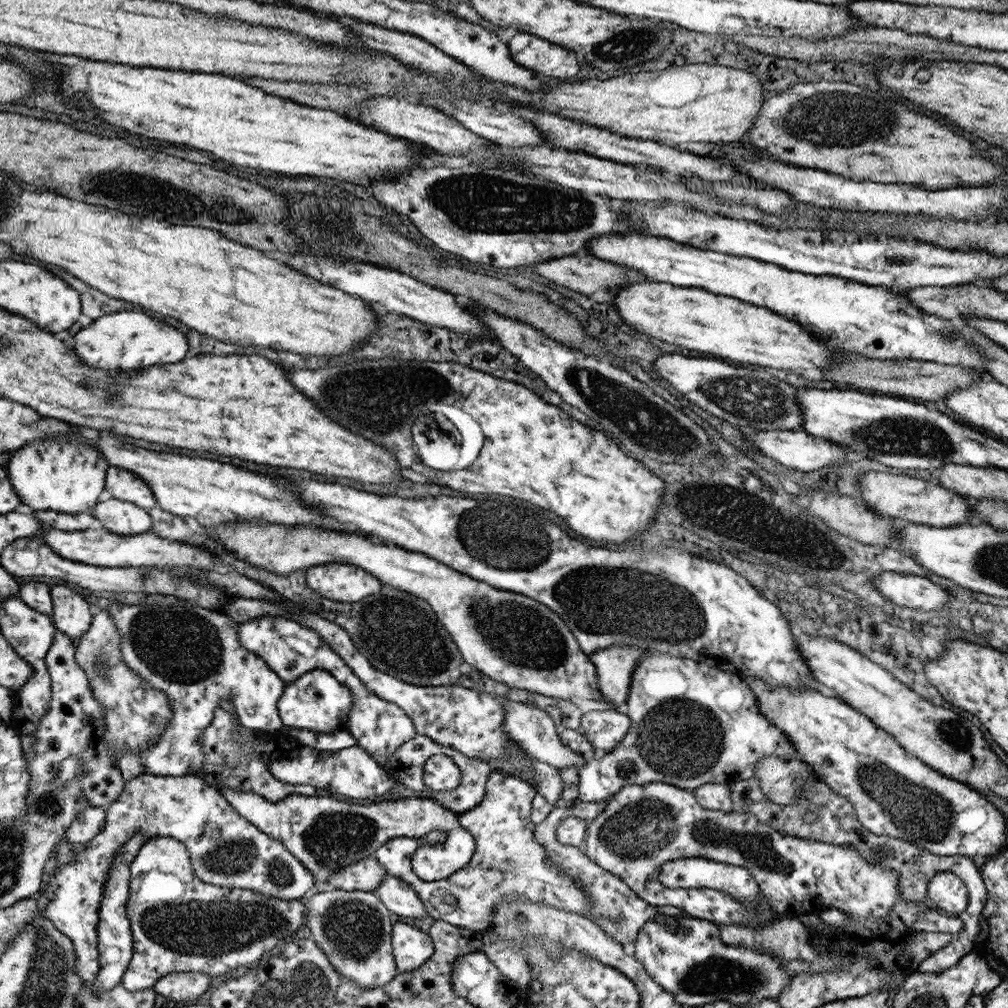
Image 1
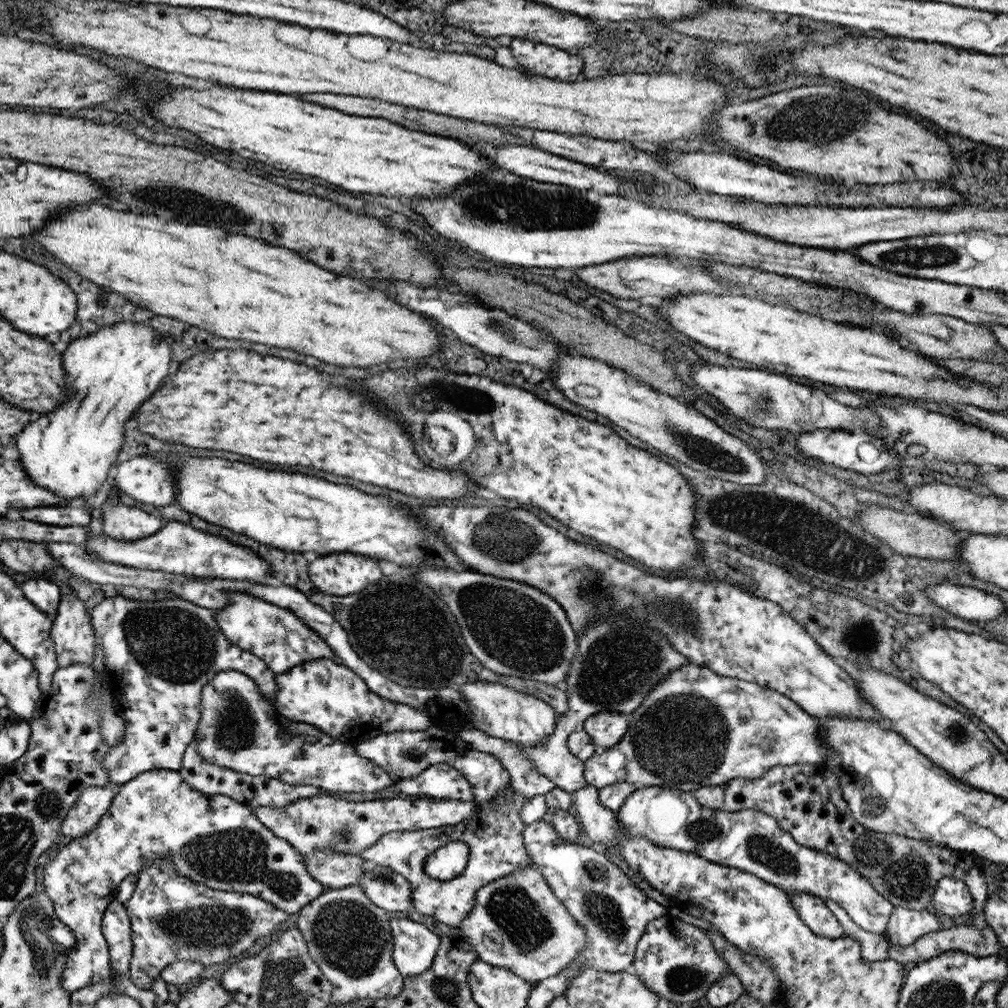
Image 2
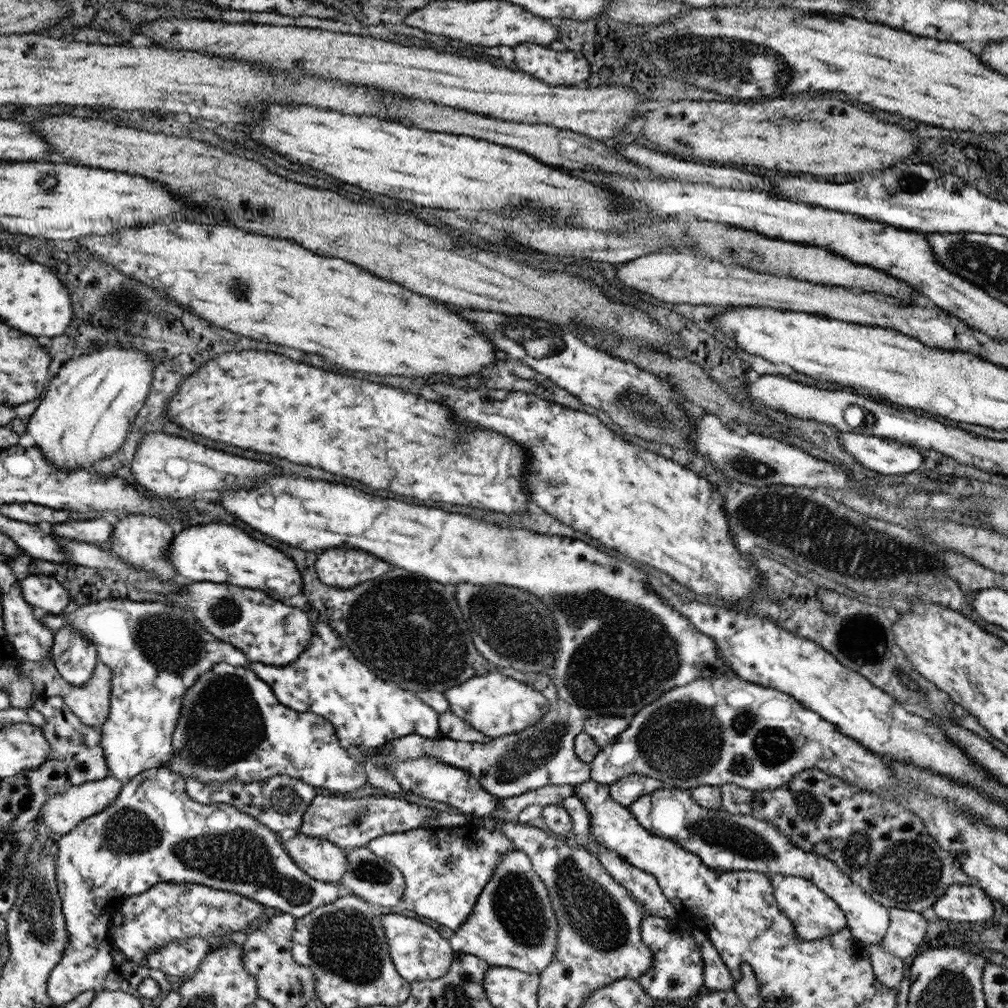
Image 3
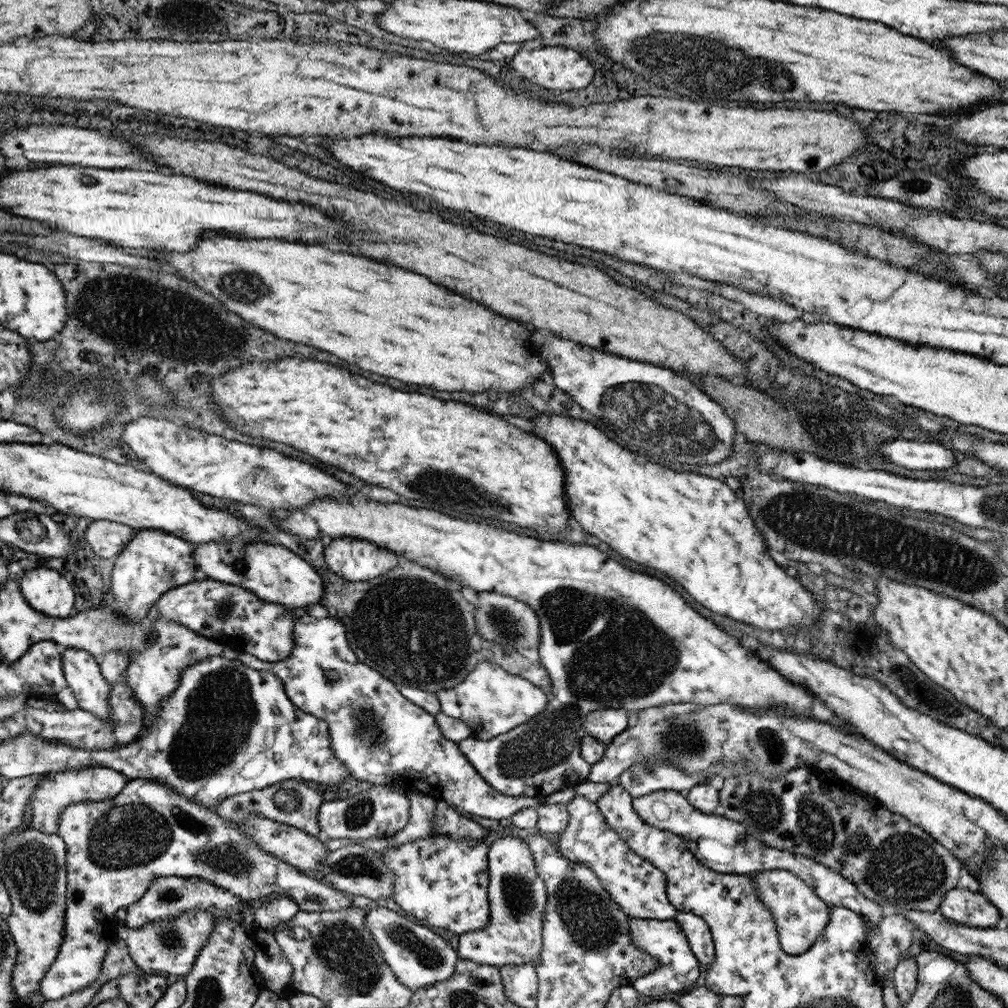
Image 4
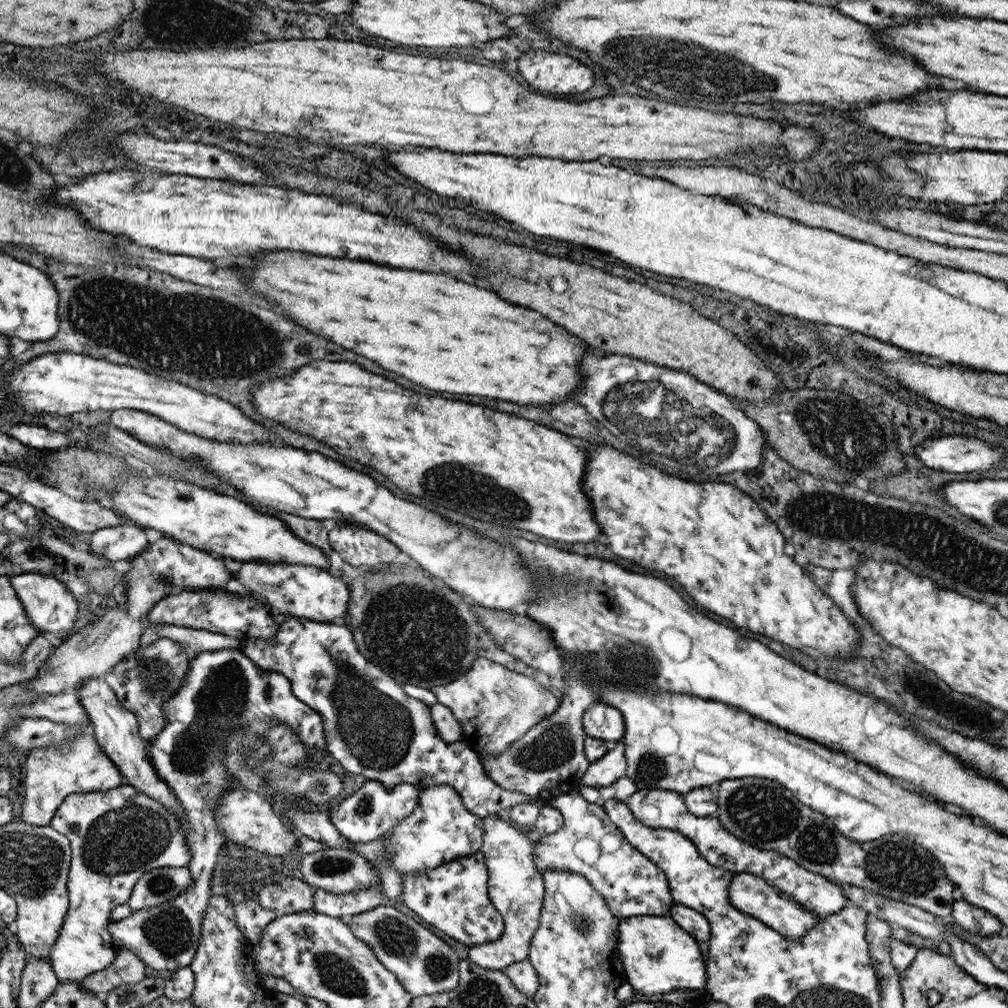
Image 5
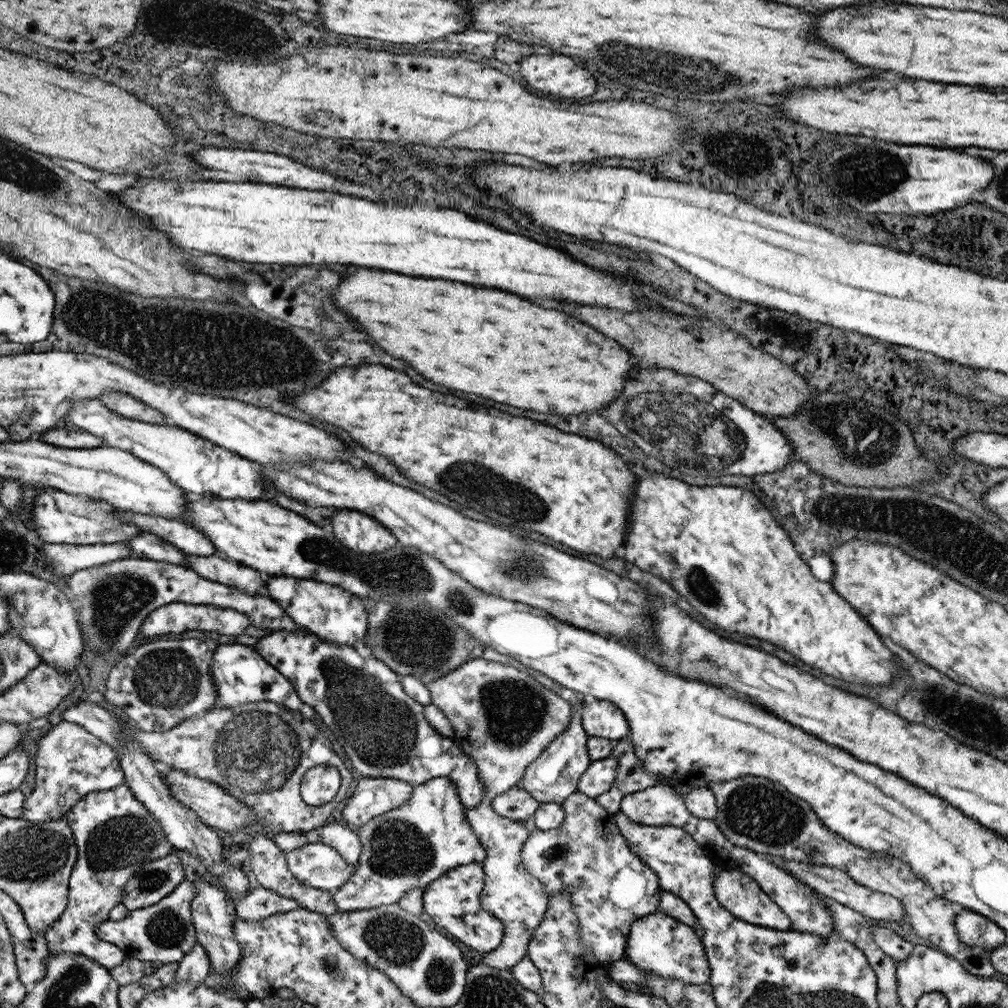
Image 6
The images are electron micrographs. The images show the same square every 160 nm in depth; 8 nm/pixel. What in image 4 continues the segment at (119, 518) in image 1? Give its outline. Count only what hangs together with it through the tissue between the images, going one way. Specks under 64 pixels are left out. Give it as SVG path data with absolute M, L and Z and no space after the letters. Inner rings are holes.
M136 529L133 538L115 556L110 574L109 590L114 596L111 609L123 620L139 624L156 600L171 590L193 580L193 572L199 569L195 563L195 545L172 533L155 529Z

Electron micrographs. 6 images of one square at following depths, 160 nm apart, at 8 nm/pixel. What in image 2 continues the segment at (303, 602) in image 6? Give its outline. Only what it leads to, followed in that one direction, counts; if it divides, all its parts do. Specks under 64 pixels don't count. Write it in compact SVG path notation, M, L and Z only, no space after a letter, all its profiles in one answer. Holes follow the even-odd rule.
M180 521L164 522L155 535L144 539L122 541L105 536L103 533L90 536L85 544L85 551L91 552L103 562L120 564L129 568L161 571L169 575L183 575L201 579L223 579L230 581L243 581L246 583L274 583L271 564L260 556L245 550L235 541L201 532L191 524Z

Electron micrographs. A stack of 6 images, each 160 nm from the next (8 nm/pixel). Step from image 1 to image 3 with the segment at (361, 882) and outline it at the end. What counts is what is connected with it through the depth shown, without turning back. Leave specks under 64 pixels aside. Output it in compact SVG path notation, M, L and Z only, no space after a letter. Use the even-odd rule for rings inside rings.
M301 834L281 844L284 852L313 880L337 884L347 871L344 850L331 841Z

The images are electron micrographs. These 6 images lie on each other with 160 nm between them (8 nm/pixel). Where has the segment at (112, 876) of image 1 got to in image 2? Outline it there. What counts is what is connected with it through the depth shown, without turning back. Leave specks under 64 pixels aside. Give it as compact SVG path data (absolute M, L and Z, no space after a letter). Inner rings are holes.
M113 900L113 908L105 912L105 941L109 940L108 953L116 974L128 972L132 958L131 918L121 902Z

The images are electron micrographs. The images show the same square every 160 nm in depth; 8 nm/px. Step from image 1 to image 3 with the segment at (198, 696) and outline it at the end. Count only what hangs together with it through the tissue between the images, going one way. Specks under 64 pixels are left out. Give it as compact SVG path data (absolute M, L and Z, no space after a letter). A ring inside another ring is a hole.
M128 593L117 598L100 597L91 604L77 607L73 612L57 615L38 613L40 619L53 634L59 627L73 627L96 647L99 662L109 667L109 710L107 720L99 726L100 744L106 759L108 774L117 780L127 781L141 771L165 767L174 752L172 734L180 718L181 703L185 691L200 678L204 672L219 663L235 667L250 665L248 656L232 644L217 640L216 637L195 622L191 609L176 607L158 601L135 600Z

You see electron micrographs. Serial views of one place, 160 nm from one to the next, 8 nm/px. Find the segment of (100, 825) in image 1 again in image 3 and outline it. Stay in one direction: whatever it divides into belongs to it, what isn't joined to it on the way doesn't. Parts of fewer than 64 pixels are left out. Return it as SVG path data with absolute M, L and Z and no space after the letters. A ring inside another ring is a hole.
M108 774L101 780L93 780L79 786L69 787L63 794L52 796L45 801L43 812L40 815L40 822L43 822L48 830L55 835L68 834L81 821L89 819L89 816L97 815L114 803L122 786L123 781L117 780L116 777Z

